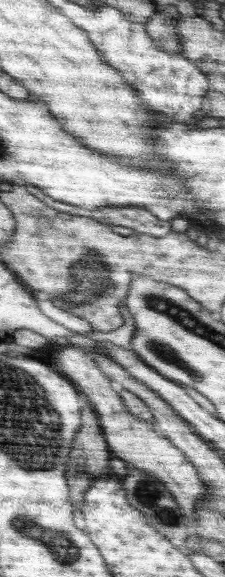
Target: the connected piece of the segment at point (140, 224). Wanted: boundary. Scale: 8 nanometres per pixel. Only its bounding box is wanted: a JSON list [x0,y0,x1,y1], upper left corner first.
[23,185,171,237]

